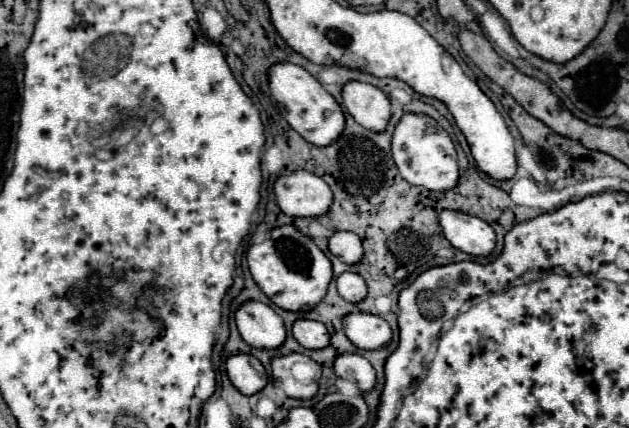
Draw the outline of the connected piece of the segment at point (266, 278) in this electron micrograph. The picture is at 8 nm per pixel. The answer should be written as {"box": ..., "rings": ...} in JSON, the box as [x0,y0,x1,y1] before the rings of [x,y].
{"box":[247,225,333,311],"rings":[[[293,225],[275,227],[267,233],[263,243],[251,245],[247,251],[247,265],[261,291],[275,305],[287,311],[303,311],[315,307],[333,277],[331,261],[325,257],[325,253]]]}

